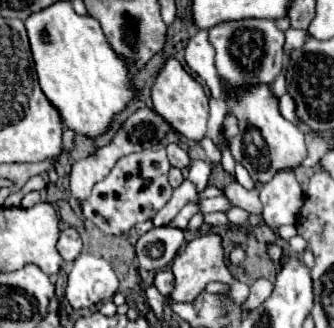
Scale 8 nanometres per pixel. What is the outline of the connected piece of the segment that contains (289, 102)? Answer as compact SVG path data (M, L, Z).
M284 94L284 96L280 98L280 114L282 114L288 122L298 124L300 128L304 128L304 126L302 126L302 122L296 118L296 112L294 112L294 100L290 98L290 94Z

